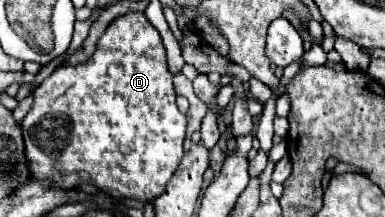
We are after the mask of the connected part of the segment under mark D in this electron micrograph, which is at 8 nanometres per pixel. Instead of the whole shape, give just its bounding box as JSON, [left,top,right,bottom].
[22,16,188,200]

